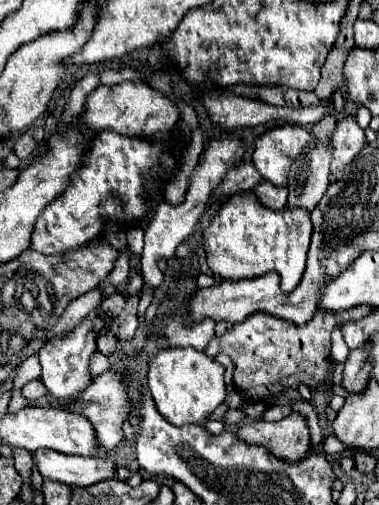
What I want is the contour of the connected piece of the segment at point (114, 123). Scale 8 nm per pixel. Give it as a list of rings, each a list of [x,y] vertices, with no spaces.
[[[121,82],[115,86],[99,86],[89,94],[83,114],[87,126],[93,132],[113,130],[123,136],[147,136],[151,138],[157,132],[171,132],[179,120],[177,104],[163,92],[149,88],[141,82]]]

